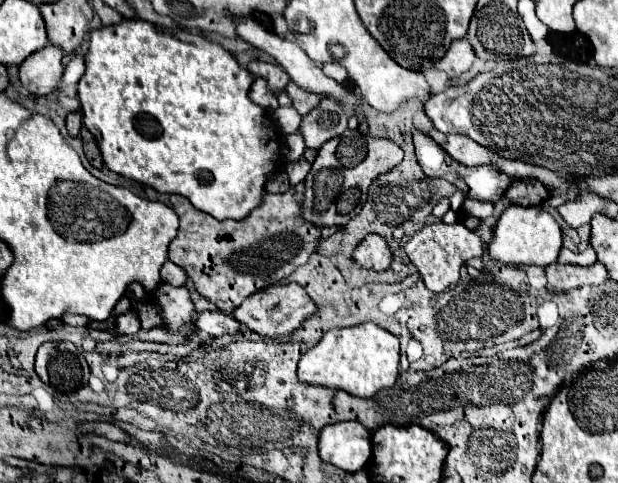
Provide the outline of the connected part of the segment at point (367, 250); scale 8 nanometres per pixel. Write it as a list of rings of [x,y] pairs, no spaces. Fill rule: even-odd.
[[[369,235],[363,243],[359,243],[353,251],[355,261],[365,267],[365,269],[373,269],[373,271],[385,271],[391,265],[391,251],[387,249],[387,243],[383,241],[383,237],[375,237]]]

